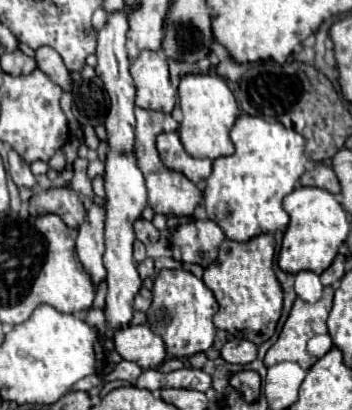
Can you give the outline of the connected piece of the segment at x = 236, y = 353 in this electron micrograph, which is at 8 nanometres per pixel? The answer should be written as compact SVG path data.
M233 338L221 348L221 358L229 364L249 364L257 358L257 346L249 340Z

